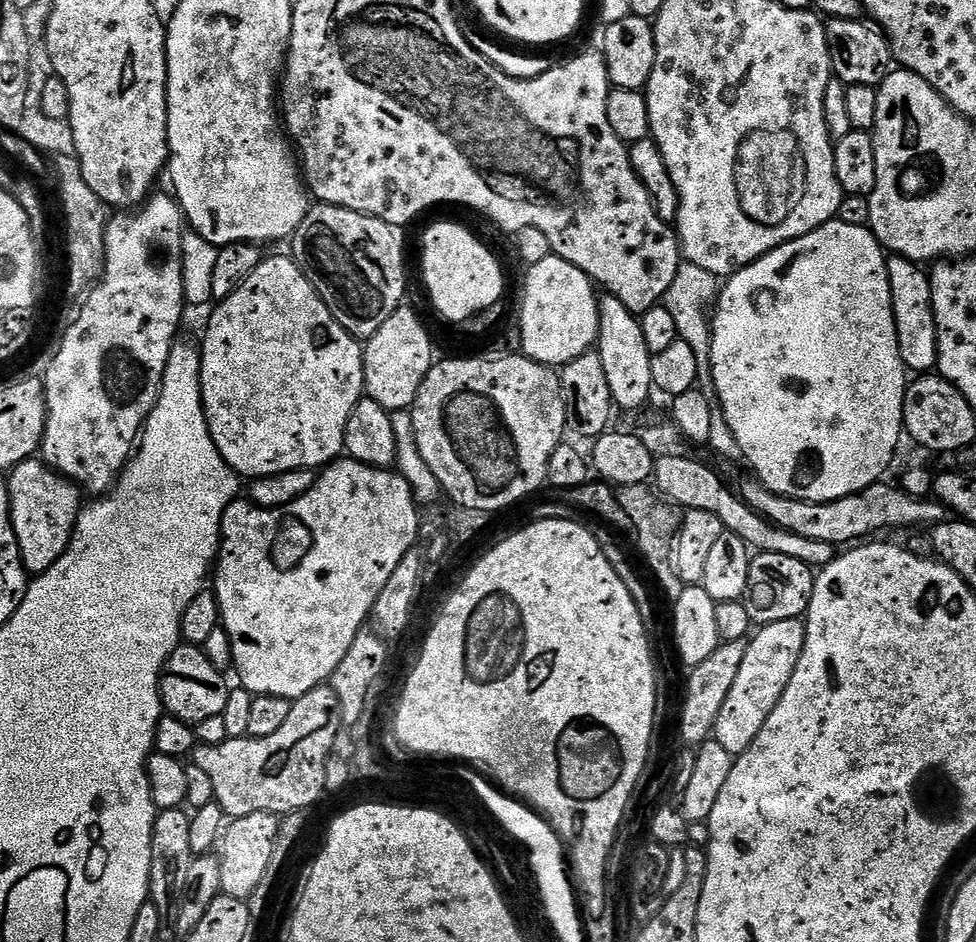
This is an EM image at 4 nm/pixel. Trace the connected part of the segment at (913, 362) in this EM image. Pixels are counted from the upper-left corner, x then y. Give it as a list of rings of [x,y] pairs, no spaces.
[[[895,254],[888,256],[888,277],[890,278],[890,294],[892,295],[892,309],[894,322],[898,334],[898,350],[902,354],[902,362],[909,373],[928,374],[936,368],[938,358],[938,334],[936,333],[936,315],[932,309],[932,281],[929,273],[924,272],[915,260],[907,260],[905,256]]]

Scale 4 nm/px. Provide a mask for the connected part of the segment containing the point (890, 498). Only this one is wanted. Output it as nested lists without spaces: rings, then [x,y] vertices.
[[[749,478],[741,482],[738,495],[777,528],[790,534],[799,534],[802,538],[810,538],[813,542],[826,542],[837,546],[852,546],[857,542],[867,541],[875,537],[872,536],[875,532],[884,532],[887,528],[916,530],[926,526],[922,524],[935,526],[949,519],[948,509],[939,500],[912,496],[895,483],[884,483],[871,484],[866,486],[866,490],[858,490],[858,494],[846,494],[846,498],[838,498],[834,502],[806,502],[772,492],[759,480]]]

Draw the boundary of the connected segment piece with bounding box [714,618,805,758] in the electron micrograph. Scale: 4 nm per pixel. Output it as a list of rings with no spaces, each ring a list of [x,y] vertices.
[[[800,618],[776,621],[761,627],[747,641],[746,658],[742,658],[738,678],[734,678],[734,686],[730,686],[730,694],[726,694],[722,710],[718,710],[718,722],[714,729],[714,739],[726,746],[733,758],[745,752],[754,738],[758,738],[762,726],[766,726],[766,718],[770,718],[774,706],[778,706],[802,654],[804,626],[805,621]]]

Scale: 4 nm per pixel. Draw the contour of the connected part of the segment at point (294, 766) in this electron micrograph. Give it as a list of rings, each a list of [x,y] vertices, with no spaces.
[[[323,684],[308,691],[302,698],[293,701],[285,725],[269,738],[229,737],[222,743],[197,745],[191,761],[209,775],[213,783],[218,805],[225,817],[236,819],[254,813],[274,813],[284,815],[290,812],[311,809],[327,791],[326,766],[329,754],[339,741],[343,729],[340,702],[331,685]]]

